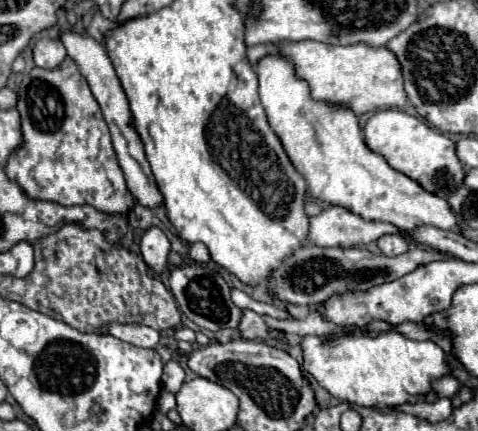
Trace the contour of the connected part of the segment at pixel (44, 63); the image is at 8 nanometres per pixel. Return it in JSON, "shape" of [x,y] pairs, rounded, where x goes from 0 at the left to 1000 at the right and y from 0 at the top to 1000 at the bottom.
{"shape":[[[88,88],[71,102],[71,144],[79,158],[96,158],[109,162],[117,153],[130,148],[130,139],[138,135],[138,111],[126,93],[100,93]]]}

